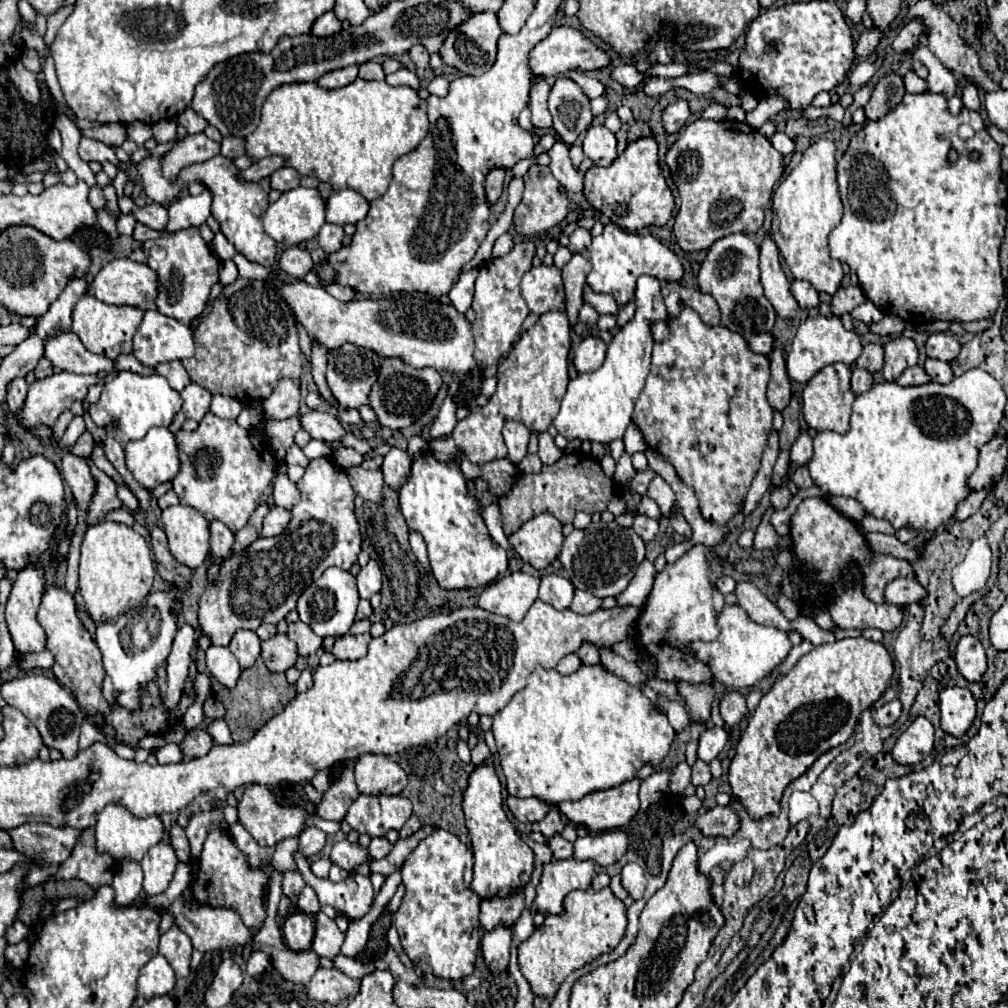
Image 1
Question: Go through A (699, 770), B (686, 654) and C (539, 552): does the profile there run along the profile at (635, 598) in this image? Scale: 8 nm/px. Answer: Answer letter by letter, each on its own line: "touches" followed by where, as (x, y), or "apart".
A: apart
B: touches (650, 591)
C: apart

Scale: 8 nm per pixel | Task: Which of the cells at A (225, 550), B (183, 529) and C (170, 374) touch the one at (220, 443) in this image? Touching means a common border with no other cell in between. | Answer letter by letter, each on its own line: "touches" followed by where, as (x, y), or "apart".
A: touches (223, 523)
B: touches (195, 509)
C: apart

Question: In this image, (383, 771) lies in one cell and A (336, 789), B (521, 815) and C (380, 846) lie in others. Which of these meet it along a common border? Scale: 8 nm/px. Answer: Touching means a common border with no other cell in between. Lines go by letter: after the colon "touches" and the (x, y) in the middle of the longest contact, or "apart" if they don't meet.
A: touches (355, 779)
B: apart
C: apart

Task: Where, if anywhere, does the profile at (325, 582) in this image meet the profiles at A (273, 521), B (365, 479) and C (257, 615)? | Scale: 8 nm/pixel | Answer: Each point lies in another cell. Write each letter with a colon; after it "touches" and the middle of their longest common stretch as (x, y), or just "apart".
A: apart
B: apart
C: touches (317, 579)

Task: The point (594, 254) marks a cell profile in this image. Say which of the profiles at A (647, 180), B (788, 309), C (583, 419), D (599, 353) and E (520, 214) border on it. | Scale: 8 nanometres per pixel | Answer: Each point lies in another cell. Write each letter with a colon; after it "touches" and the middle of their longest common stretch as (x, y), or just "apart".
A: touches (620, 226)
B: apart
C: touches (642, 275)
D: apart
E: apart

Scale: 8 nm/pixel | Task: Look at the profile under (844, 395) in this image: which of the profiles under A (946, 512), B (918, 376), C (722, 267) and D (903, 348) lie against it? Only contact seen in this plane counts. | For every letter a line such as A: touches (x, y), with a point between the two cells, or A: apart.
A: touches (850, 422)
B: apart
C: apart
D: apart

